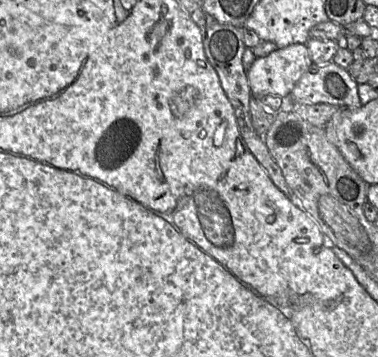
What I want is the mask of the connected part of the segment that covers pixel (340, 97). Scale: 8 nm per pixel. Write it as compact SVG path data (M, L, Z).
M334 62L325 66L313 63L285 100L308 104L327 103L340 108L362 106L358 83L346 69Z

